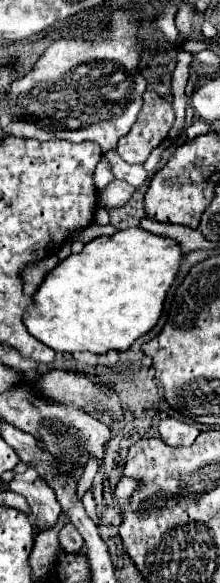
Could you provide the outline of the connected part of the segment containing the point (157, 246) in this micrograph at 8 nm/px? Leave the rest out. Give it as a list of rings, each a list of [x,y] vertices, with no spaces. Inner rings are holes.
[[[125,228],[113,236],[95,238],[85,244],[79,254],[71,254],[47,274],[33,296],[33,304],[27,308],[23,322],[37,340],[55,352],[107,354],[109,350],[129,350],[139,336],[153,330],[159,322],[167,290],[177,278],[181,258],[183,250],[177,240],[151,234],[143,228]]]

